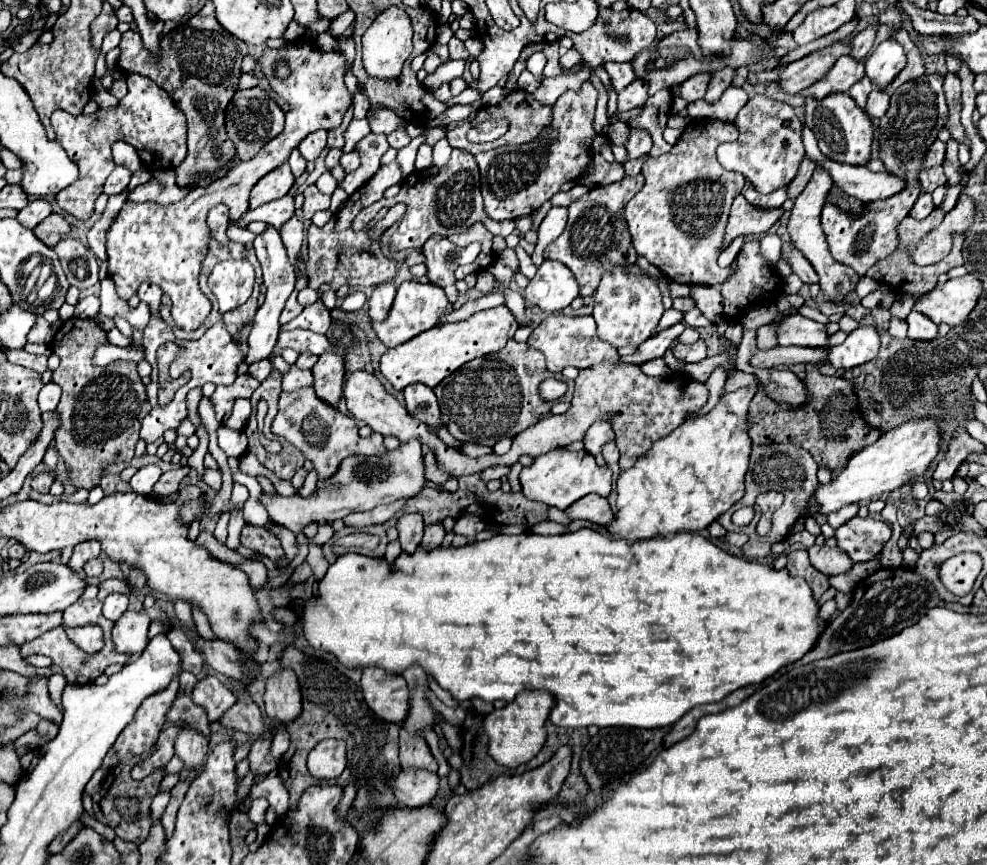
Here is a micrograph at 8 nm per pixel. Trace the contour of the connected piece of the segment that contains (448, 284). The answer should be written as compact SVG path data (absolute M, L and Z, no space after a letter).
M433 236L427 240L425 244L425 264L427 264L427 278L431 284L437 284L445 290L447 300L451 304L457 302L457 288L455 288L455 268L461 264L469 264L473 262L479 252L481 252L481 244L474 242L466 248L459 248L453 242L449 242L447 238L439 238Z

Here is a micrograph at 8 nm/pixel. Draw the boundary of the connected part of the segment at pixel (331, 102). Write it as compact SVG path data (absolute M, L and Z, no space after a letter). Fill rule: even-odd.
M297 40L289 48L267 50L259 62L263 66L263 74L271 82L271 88L291 106L283 132L269 140L255 158L237 162L225 178L217 178L205 188L193 188L181 202L165 208L155 202L123 204L121 212L107 230L107 270L109 278L115 282L117 294L123 300L129 300L141 282L149 280L157 284L171 296L171 315L177 326L185 331L196 330L211 312L211 302L201 294L197 284L201 262L208 252L207 242L211 240L211 232L205 224L207 212L215 204L225 204L229 206L231 216L243 216L247 212L249 192L255 182L285 164L291 150L297 148L307 134L321 128L331 130L341 126L343 116L351 106L351 94L343 84L345 56L339 52L323 52L315 42ZM279 60L287 62L291 68L291 76L285 80L275 74L275 64Z

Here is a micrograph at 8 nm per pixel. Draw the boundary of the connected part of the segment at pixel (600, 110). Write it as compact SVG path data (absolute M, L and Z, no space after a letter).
M592 75L590 81L596 87L598 91L598 100L596 105L595 117L594 117L594 128L596 132L607 138L607 132L609 127L609 118L607 116L607 103L608 103L608 93L605 86L602 84L599 78Z

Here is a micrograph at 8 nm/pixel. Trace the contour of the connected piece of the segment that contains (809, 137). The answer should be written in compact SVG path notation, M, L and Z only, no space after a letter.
M807 126L803 128L803 144L805 144L807 158L815 166L823 168L831 176L833 186L841 188L847 196L859 198L863 202L873 202L873 200L899 194L901 188L905 188L905 180L897 178L895 174L889 174L889 172L875 174L865 166L849 166L849 164L839 164L825 158L817 146L815 134Z

